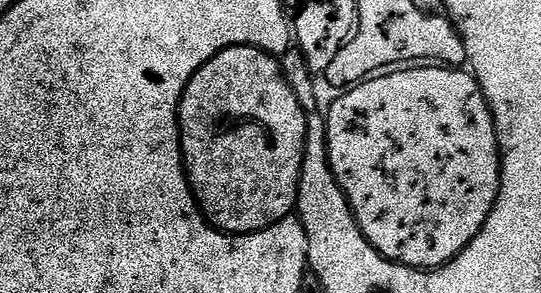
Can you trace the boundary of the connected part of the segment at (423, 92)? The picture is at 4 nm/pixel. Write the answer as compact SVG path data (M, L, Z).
M464 70L395 72L395 76L382 76L371 84L365 82L359 92L343 96L343 100L339 100L335 108L331 108L331 121L327 124L327 160L331 163L335 180L346 194L351 213L365 238L386 260L404 264L407 268L439 268L461 254L461 250L465 250L465 246L469 246L469 242L473 242L473 238L477 238L477 234L485 226L499 193L499 143L491 107L483 97L481 86L475 81L474 75L466 75Z

